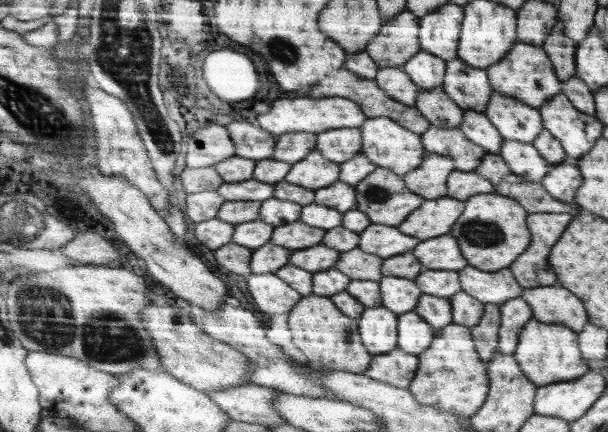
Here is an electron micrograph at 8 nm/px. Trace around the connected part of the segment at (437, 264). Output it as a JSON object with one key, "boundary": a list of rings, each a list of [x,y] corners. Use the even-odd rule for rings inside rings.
{"boundary":[[[450,234],[420,242],[412,254],[416,254],[416,258],[420,258],[420,262],[424,262],[430,270],[462,270],[468,266]]]}

